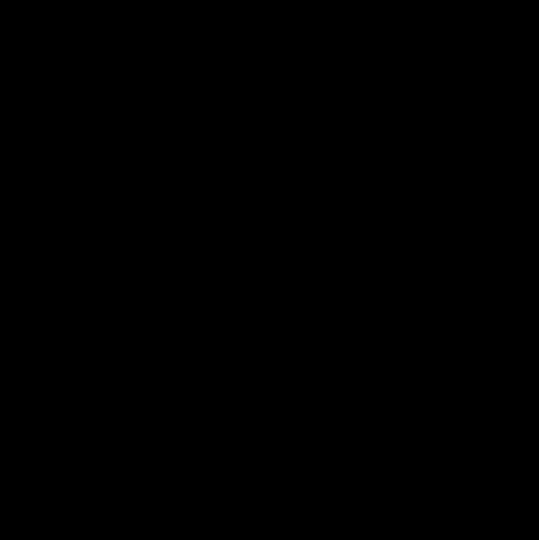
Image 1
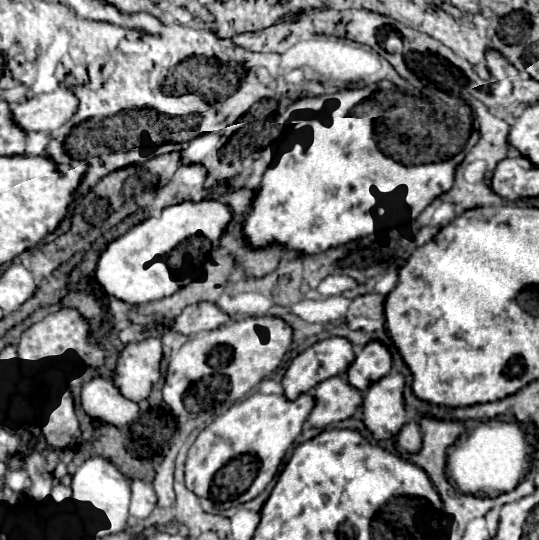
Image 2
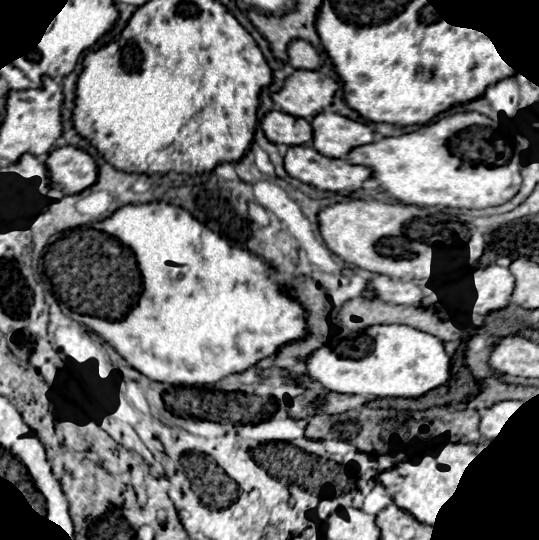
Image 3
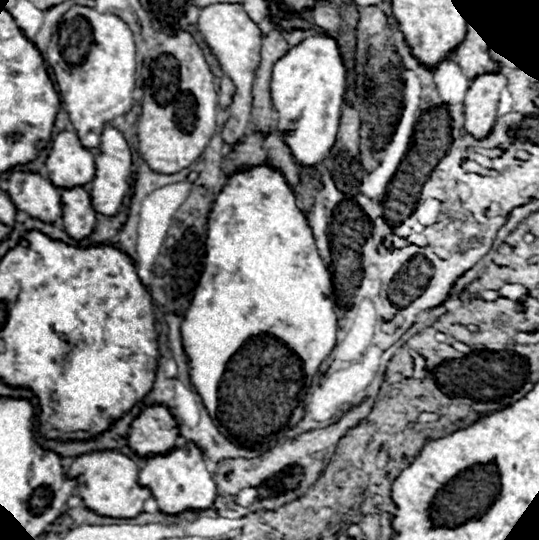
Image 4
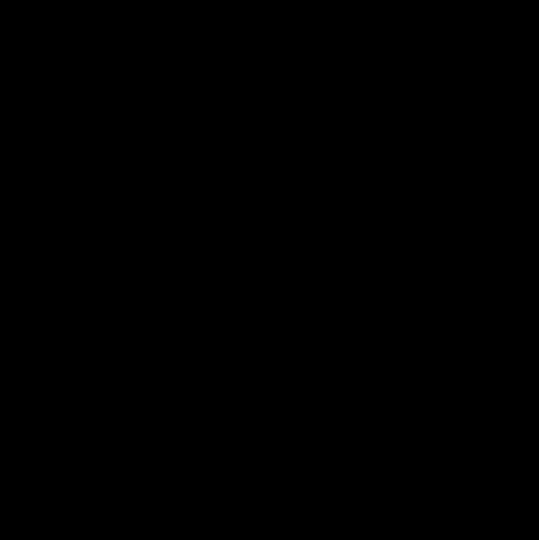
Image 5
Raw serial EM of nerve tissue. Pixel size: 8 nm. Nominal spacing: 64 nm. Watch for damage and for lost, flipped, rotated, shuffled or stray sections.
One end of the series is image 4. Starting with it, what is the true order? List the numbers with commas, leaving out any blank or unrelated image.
4, 3, 2

